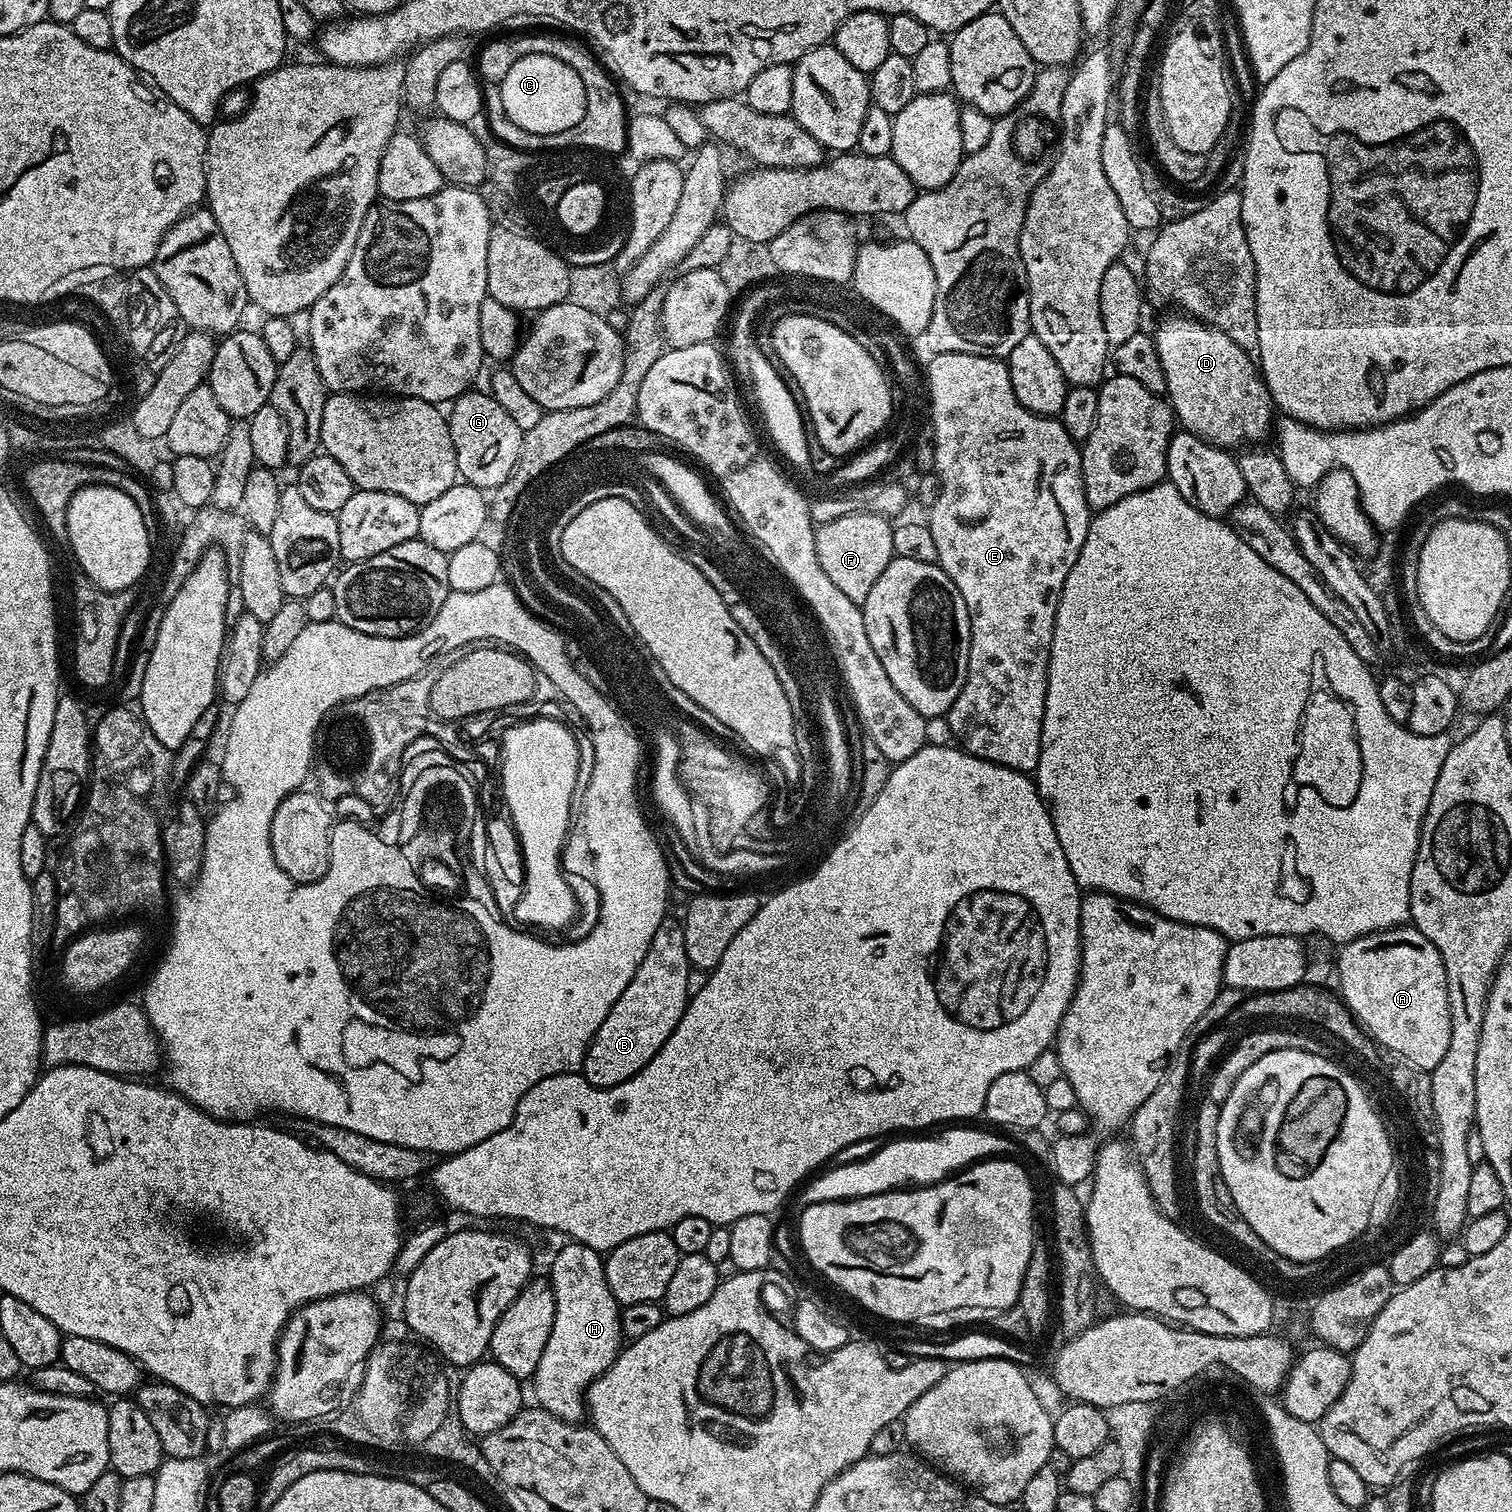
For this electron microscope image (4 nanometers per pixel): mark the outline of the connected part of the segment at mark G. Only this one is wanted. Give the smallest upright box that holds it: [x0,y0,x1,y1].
[446,390,524,490]

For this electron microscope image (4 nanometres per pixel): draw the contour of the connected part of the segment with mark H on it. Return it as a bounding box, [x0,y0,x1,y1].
[530,1242,622,1424]

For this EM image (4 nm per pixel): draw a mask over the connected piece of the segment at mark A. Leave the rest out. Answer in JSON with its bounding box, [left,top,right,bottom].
[1336,926,1450,1070]

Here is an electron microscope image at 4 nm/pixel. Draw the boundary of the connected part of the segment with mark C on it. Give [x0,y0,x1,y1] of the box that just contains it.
[498,54,586,136]

